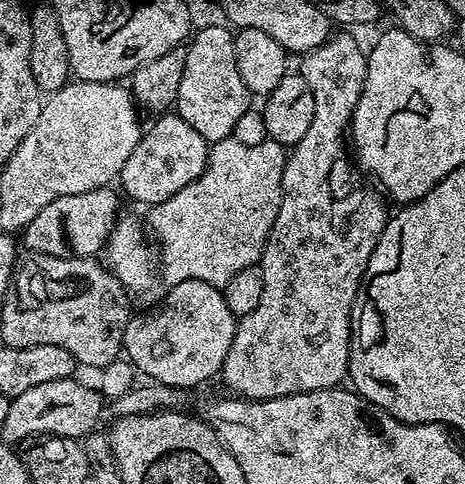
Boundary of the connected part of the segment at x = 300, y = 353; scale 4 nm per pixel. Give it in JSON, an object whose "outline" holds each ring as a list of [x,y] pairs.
{"outline":[[[337,32],[326,40],[319,48],[309,51],[300,59],[299,73],[311,88],[311,96],[315,96],[315,117],[311,120],[311,128],[307,128],[303,140],[295,144],[289,151],[283,168],[283,184],[281,185],[281,203],[279,216],[275,216],[275,224],[269,233],[265,251],[261,254],[260,267],[263,272],[263,296],[255,308],[246,318],[237,323],[237,331],[231,341],[230,351],[227,352],[226,362],[222,364],[220,377],[225,377],[225,382],[230,386],[234,395],[250,400],[263,398],[282,398],[303,392],[316,390],[331,390],[340,387],[346,381],[349,372],[349,335],[353,328],[353,303],[357,301],[357,292],[361,289],[361,281],[365,279],[367,260],[371,260],[371,252],[375,252],[375,244],[379,244],[379,236],[383,232],[385,223],[389,221],[390,211],[385,211],[386,199],[376,189],[353,190],[346,198],[333,198],[333,165],[341,158],[341,153],[347,150],[347,135],[351,130],[353,113],[359,104],[361,90],[365,86],[365,73],[367,72],[367,54],[352,38],[352,33]]]}

